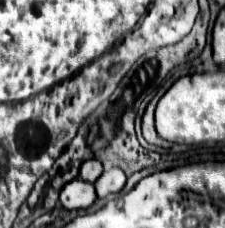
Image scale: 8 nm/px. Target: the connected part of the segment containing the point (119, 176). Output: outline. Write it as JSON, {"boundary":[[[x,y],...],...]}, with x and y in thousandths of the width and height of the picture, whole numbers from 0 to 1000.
{"boundary":[[[507,732],[507,741],[462,750],[418,811],[427,811],[436,864],[453,873],[453,864],[471,864],[489,846],[533,846],[551,803],[560,803],[560,759],[533,732]]]}

